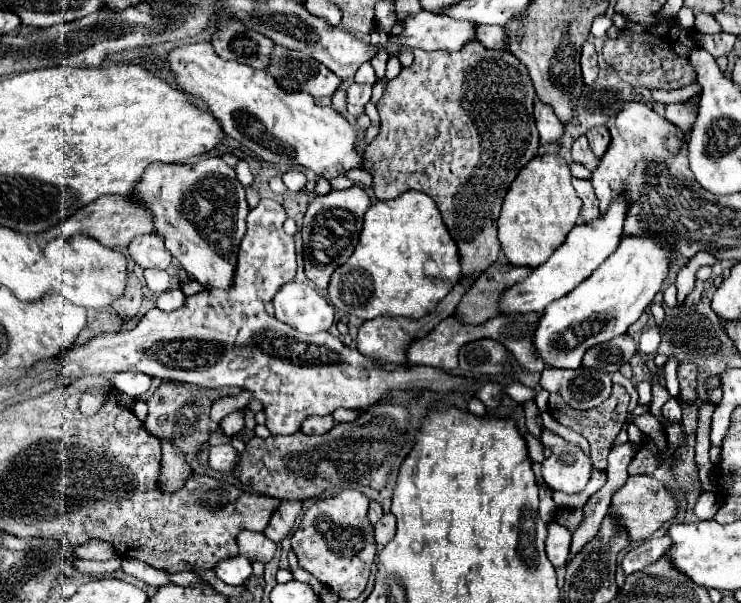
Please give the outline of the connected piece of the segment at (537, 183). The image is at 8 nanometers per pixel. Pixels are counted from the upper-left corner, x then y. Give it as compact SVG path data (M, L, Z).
M536 155L512 181L498 219L498 239L512 265L538 267L564 243L580 215L582 201L572 187L568 163L560 155Z

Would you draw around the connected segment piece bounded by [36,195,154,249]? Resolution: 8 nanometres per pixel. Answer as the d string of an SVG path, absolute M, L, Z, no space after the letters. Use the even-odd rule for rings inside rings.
M100 197L96 199L92 205L86 205L84 209L80 209L80 213L66 217L64 221L60 221L60 225L54 225L52 229L38 233L36 237L40 241L52 241L52 239L60 239L60 237L72 237L76 233L82 235L90 235L92 239L100 241L104 247L110 249L124 249L128 245L128 241L132 241L138 235L144 233L152 233L154 225L152 225L152 217L148 215L148 211L142 205L136 205L136 201L128 201L128 197Z

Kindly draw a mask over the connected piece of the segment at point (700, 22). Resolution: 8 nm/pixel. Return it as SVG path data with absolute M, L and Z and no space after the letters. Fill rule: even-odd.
M705 12L696 14L695 29L704 34L715 34L722 32L722 28L715 18Z

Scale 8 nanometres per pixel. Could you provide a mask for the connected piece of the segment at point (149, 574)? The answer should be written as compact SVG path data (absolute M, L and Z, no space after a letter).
M124 559L122 561L122 571L128 575L134 575L138 579L142 579L144 583L152 585L152 587L160 587L160 585L168 585L168 575L164 571L158 571L142 561L134 561L134 559Z

